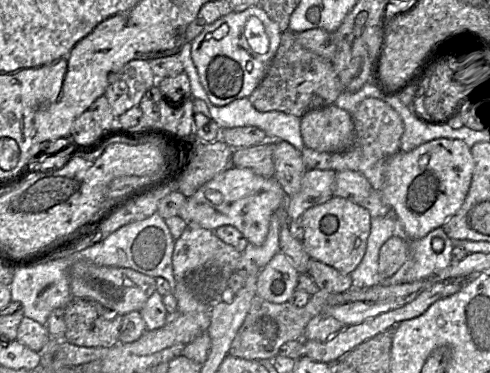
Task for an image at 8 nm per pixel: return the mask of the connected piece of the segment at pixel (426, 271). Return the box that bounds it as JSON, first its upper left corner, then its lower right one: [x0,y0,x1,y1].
[404,227,452,282]

